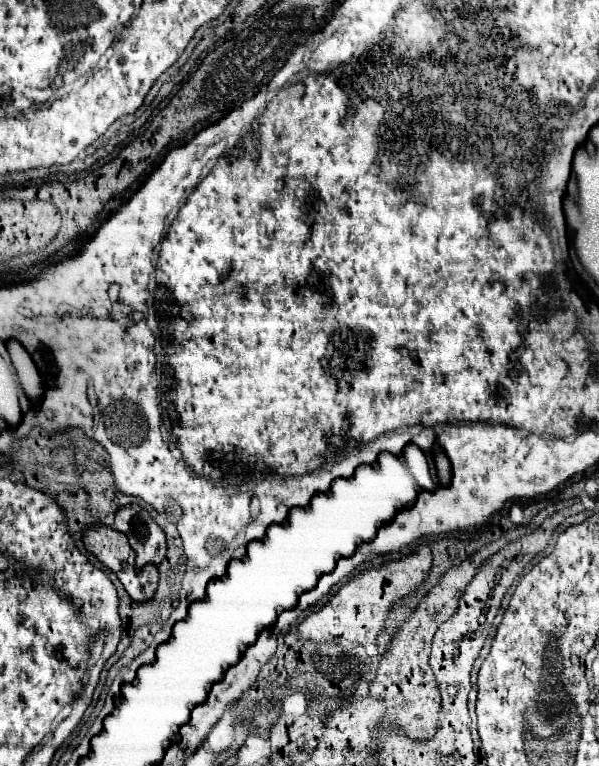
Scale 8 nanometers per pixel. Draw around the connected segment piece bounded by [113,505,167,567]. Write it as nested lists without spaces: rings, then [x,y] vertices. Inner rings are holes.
[[[131,505],[125,509],[119,509],[115,515],[115,525],[117,531],[127,535],[129,545],[137,553],[137,565],[159,565],[165,557],[165,533],[163,529],[149,517],[145,509],[139,505]]]

